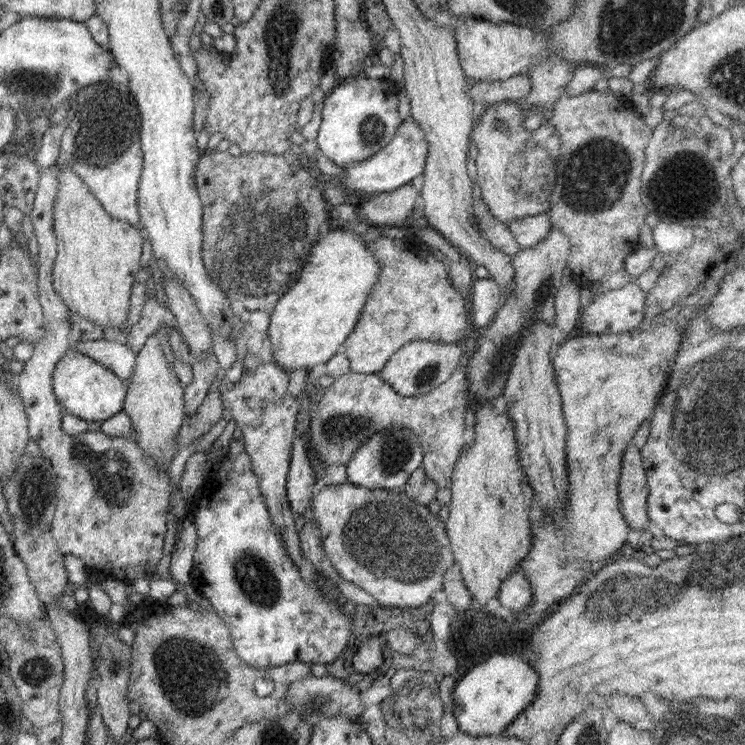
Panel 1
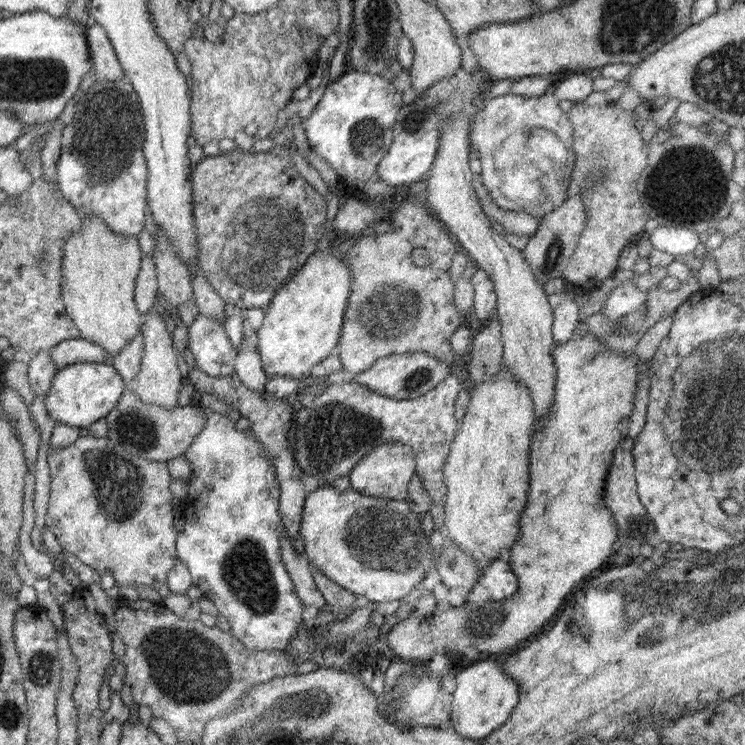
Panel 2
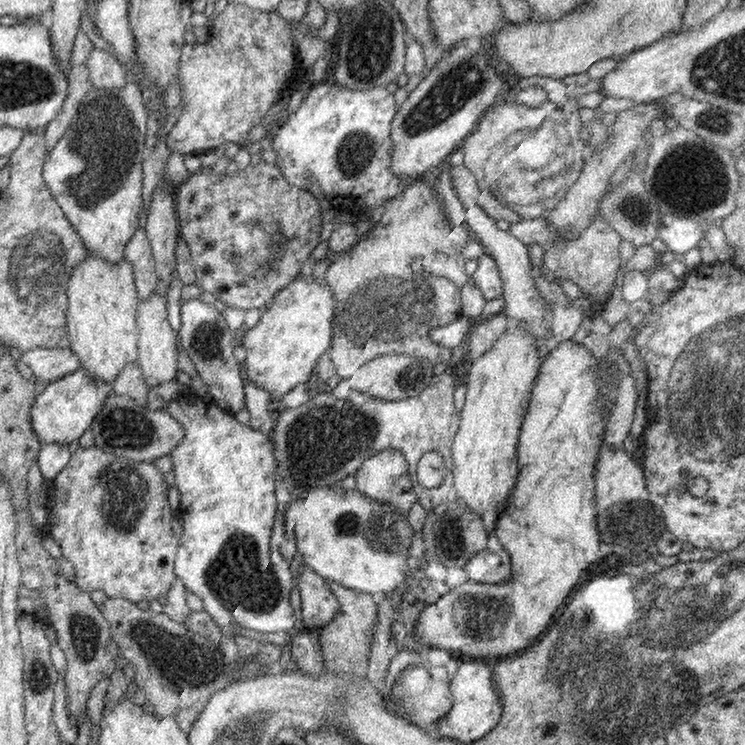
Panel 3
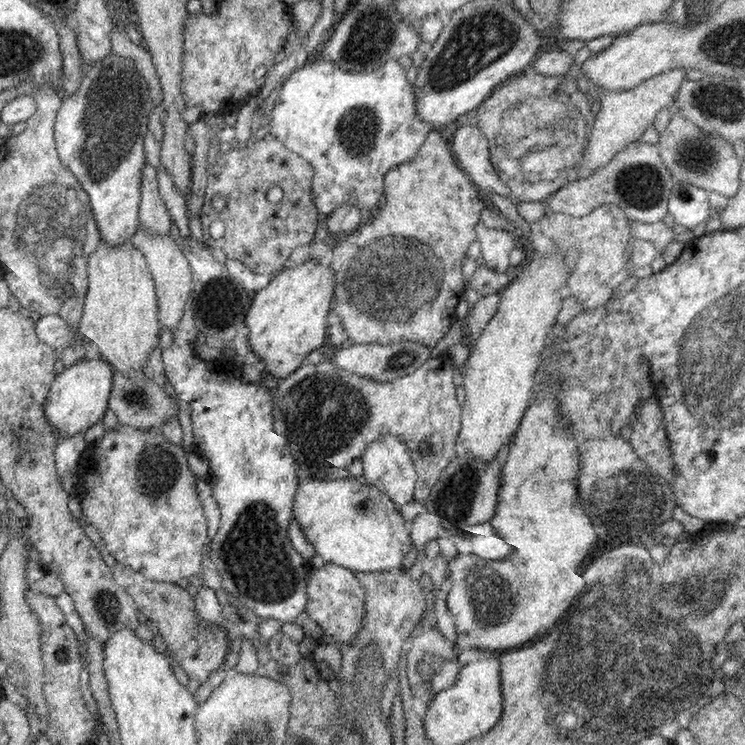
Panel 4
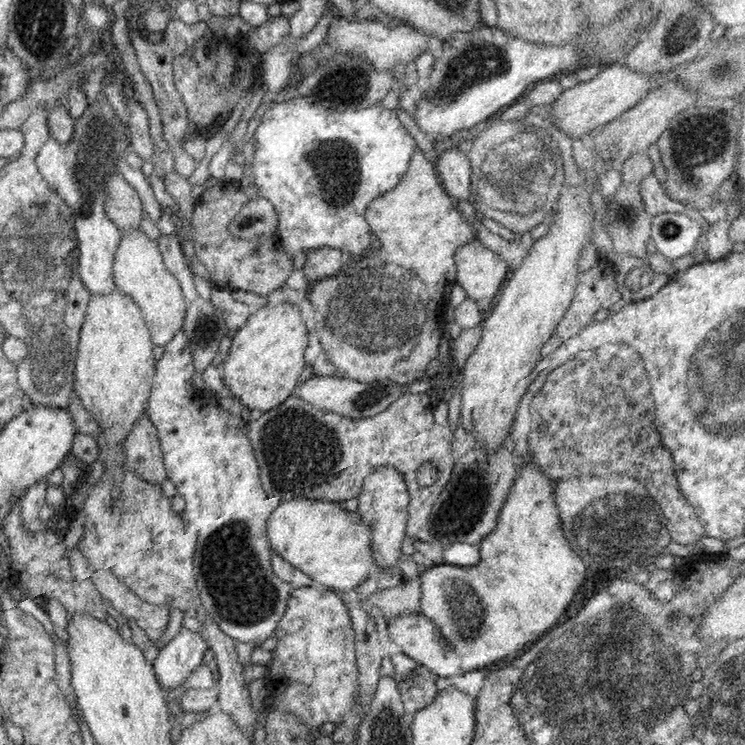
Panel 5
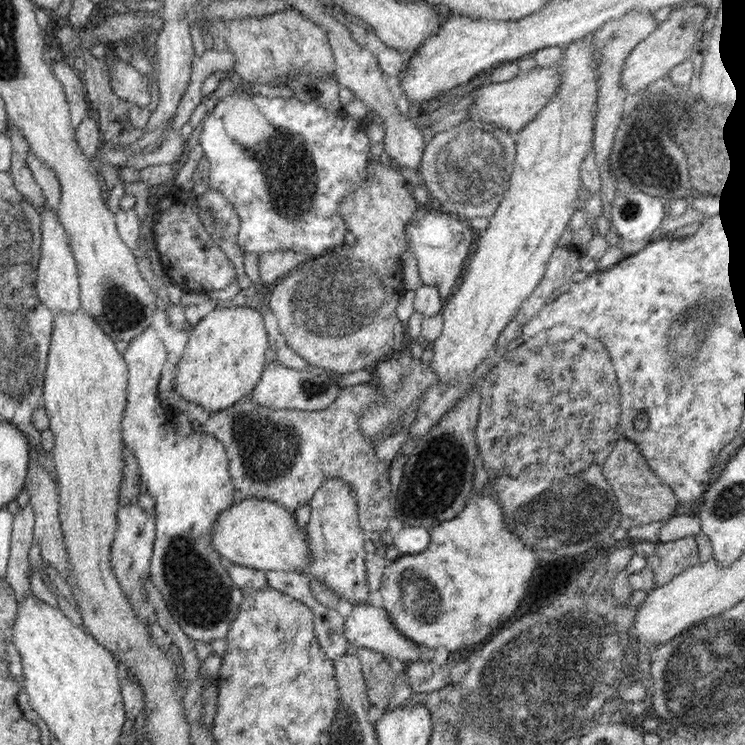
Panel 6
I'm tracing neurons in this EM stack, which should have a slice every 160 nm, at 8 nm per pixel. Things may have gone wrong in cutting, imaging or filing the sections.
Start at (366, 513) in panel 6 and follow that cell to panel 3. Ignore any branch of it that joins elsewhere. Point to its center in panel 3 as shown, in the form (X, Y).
(320, 445)

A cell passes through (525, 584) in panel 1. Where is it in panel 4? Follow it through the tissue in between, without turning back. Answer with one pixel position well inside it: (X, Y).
(492, 546)

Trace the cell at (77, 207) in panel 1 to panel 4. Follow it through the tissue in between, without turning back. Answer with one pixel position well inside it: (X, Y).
(120, 322)

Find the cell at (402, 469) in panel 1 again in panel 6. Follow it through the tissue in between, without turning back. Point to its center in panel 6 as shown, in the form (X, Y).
(336, 541)

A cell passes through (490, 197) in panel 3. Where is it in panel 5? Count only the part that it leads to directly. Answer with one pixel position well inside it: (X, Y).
(455, 170)

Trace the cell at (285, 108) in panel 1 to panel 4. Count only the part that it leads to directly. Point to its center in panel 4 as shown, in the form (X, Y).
(221, 52)

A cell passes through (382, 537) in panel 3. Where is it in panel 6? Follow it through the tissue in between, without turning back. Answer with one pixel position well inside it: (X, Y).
(260, 534)

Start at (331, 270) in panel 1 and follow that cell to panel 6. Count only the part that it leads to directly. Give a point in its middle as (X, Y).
(225, 359)

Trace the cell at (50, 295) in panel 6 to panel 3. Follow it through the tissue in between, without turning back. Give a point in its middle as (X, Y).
(94, 171)

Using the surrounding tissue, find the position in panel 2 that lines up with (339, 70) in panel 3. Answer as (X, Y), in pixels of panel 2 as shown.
(343, 65)

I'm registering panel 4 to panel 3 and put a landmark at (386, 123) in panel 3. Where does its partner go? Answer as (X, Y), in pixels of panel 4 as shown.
(399, 89)

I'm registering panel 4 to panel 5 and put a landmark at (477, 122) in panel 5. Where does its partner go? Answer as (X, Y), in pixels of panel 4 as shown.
(492, 91)

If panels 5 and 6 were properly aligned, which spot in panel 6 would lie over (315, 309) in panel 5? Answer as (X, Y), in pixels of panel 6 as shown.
(277, 301)

